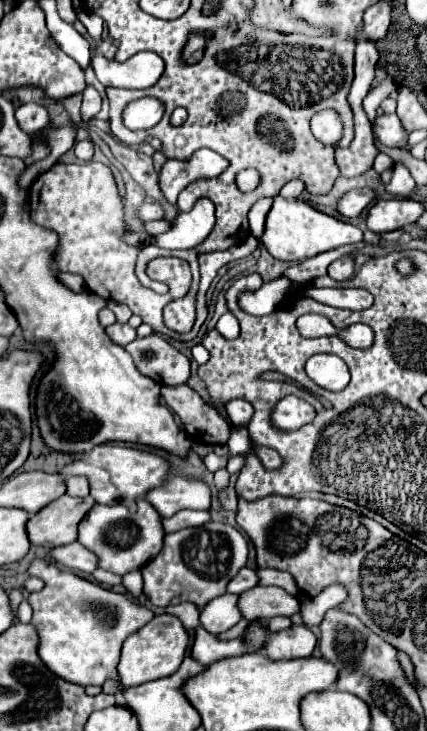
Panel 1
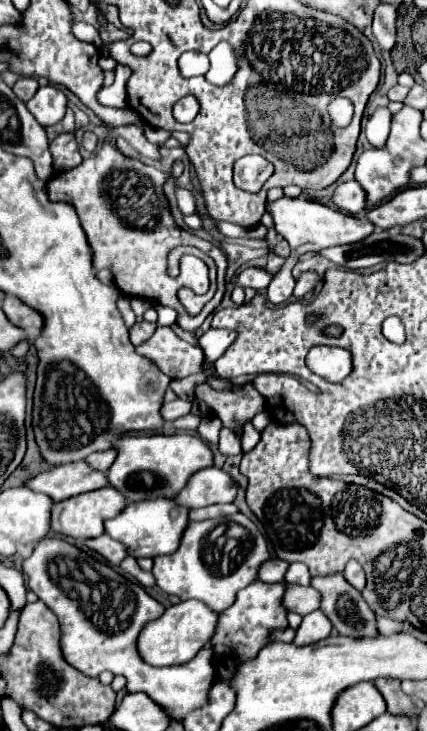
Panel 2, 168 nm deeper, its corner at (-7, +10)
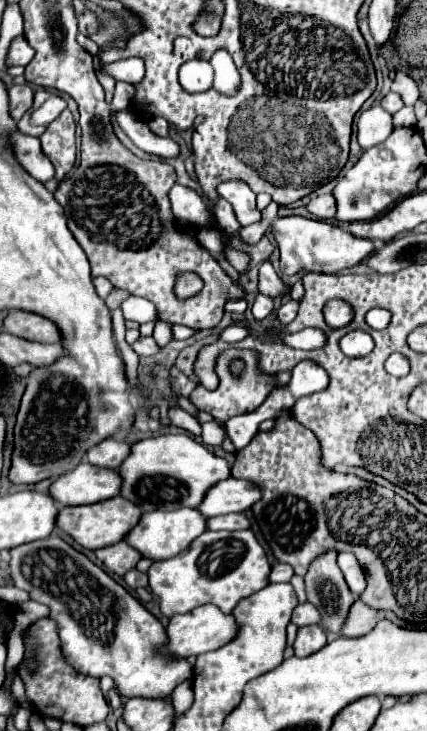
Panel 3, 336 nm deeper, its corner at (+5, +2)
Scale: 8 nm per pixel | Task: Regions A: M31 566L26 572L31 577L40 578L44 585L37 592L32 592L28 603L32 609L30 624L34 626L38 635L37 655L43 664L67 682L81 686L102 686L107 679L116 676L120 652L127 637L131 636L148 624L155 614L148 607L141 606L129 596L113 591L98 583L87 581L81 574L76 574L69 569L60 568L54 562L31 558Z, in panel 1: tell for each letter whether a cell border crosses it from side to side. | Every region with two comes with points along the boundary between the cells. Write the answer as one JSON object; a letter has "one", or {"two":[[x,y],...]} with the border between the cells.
{"A":"one"}

